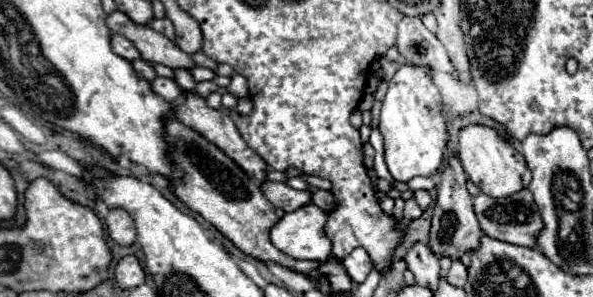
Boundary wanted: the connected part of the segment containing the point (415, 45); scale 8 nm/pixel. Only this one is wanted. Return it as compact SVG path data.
M403 17L397 29L395 47L405 63L425 65L455 75L441 41L421 23L419 17Z

